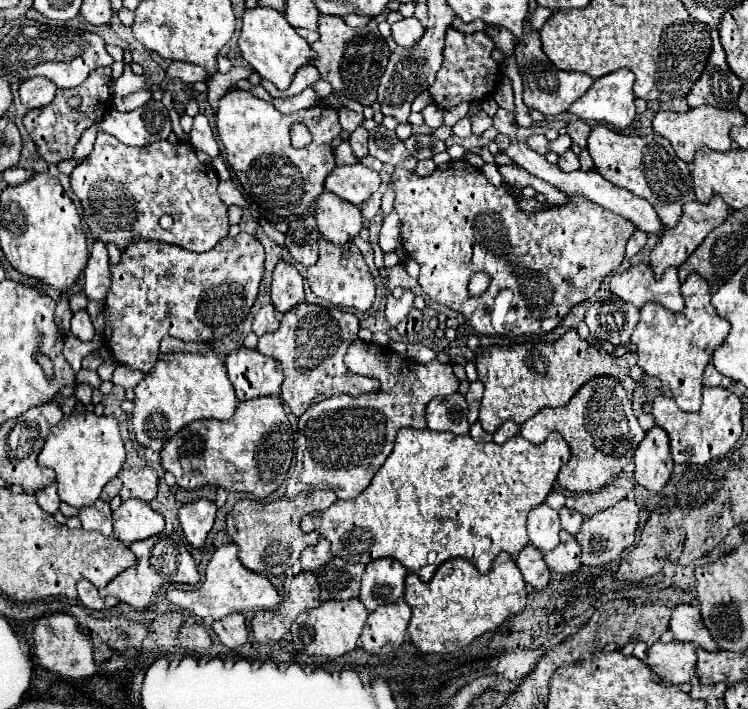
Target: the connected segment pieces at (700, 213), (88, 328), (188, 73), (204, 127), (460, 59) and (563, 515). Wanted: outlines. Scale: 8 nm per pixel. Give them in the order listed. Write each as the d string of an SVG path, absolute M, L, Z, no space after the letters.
M712 197L712 201L708 205L704 203L698 203L698 201L692 201L692 203L686 203L684 205L684 213L680 217L680 223L674 227L674 229L666 229L664 231L664 237L658 239L656 247L652 249L652 255L650 255L650 267L654 269L654 275L660 279L662 273L668 269L668 267L680 267L692 253L694 249L706 239L706 235L720 227L726 217L730 215L732 211L728 209L728 205L720 199L720 197Z
M78 311L72 317L72 335L78 337L80 341L90 341L94 337L94 325L86 311Z
M173 61L166 71L166 78L164 82L170 78L179 78L188 84L196 82L206 82L208 74L201 67L181 61Z
M202 113L194 117L194 125L192 125L190 135L184 133L184 137L182 137L180 141L190 141L192 147L194 147L196 151L204 151L204 153L210 157L210 161L214 161L214 159L220 155L218 143L216 143L214 133L212 133L212 127L210 127L208 119L206 119Z
M454 27L448 29L446 33L446 47L444 47L444 65L440 67L440 73L430 87L432 99L436 101L438 107L450 109L456 107L458 103L476 103L482 101L484 97L492 95L498 83L502 81L502 73L498 71L498 63L492 59L492 49L494 41L486 33L460 33Z
M564 507L564 509L560 509L560 521L562 521L564 531L568 531L570 535L576 535L580 531L580 525L582 525L584 517L580 513Z

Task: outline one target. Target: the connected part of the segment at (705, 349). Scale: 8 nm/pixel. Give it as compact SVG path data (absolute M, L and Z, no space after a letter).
M692 273L686 279L682 285L682 297L686 307L680 315L668 313L662 305L644 305L644 309L640 309L640 323L632 333L632 343L636 345L638 365L650 377L658 377L672 389L680 409L696 413L702 403L704 367L710 363L714 349L724 343L730 325L722 317L716 317L716 311L710 305L710 287L698 273Z

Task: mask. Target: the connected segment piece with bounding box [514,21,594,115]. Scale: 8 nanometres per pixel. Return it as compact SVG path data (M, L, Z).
M528 21L524 25L524 39L520 45L516 45L514 53L518 59L520 75L524 79L524 103L526 103L526 107L540 111L542 115L566 113L568 107L574 101L578 101L594 83L594 79L588 77L586 73L568 73L568 71L556 69L550 63L550 59L544 55L542 45L540 45L540 37L538 37L538 33L532 33L532 27Z

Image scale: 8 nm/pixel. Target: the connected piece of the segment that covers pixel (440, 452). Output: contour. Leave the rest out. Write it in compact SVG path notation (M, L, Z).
M402 429L396 435L394 451L390 453L390 457L386 459L382 469L374 475L372 483L352 501L336 501L332 507L328 507L328 511L306 515L302 519L302 531L306 531L306 533L318 531L322 537L326 537L330 541L332 555L336 555L336 557L340 557L340 559L344 559L348 563L370 563L370 561L382 559L382 557L398 559L410 573L416 573L424 583L428 583L432 579L432 575L438 569L438 565L442 565L446 559L452 559L452 557L464 557L464 559L472 561L480 573L486 573L490 569L490 565L492 565L492 559L500 551L506 551L510 555L518 555L526 545L530 545L530 537L526 533L526 515L534 507L538 507L538 505L542 505L546 501L546 495L554 487L558 471L562 469L562 465L568 463L568 459L570 459L570 449L568 449L566 441L560 437L560 433L550 433L550 437L546 439L544 445L532 445L522 435L512 437L512 439L508 439L502 445L496 445L496 443L476 443L470 435L456 435L454 437L452 433L438 433L438 431L430 431L430 429Z

